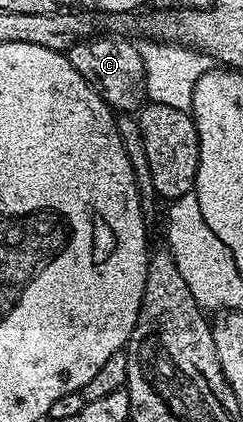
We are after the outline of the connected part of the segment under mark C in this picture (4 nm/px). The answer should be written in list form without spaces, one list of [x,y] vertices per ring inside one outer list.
[[[96,34],[79,40],[65,53],[67,61],[89,82],[89,86],[119,114],[135,114],[147,100],[147,83],[138,47],[130,39],[110,34]]]

